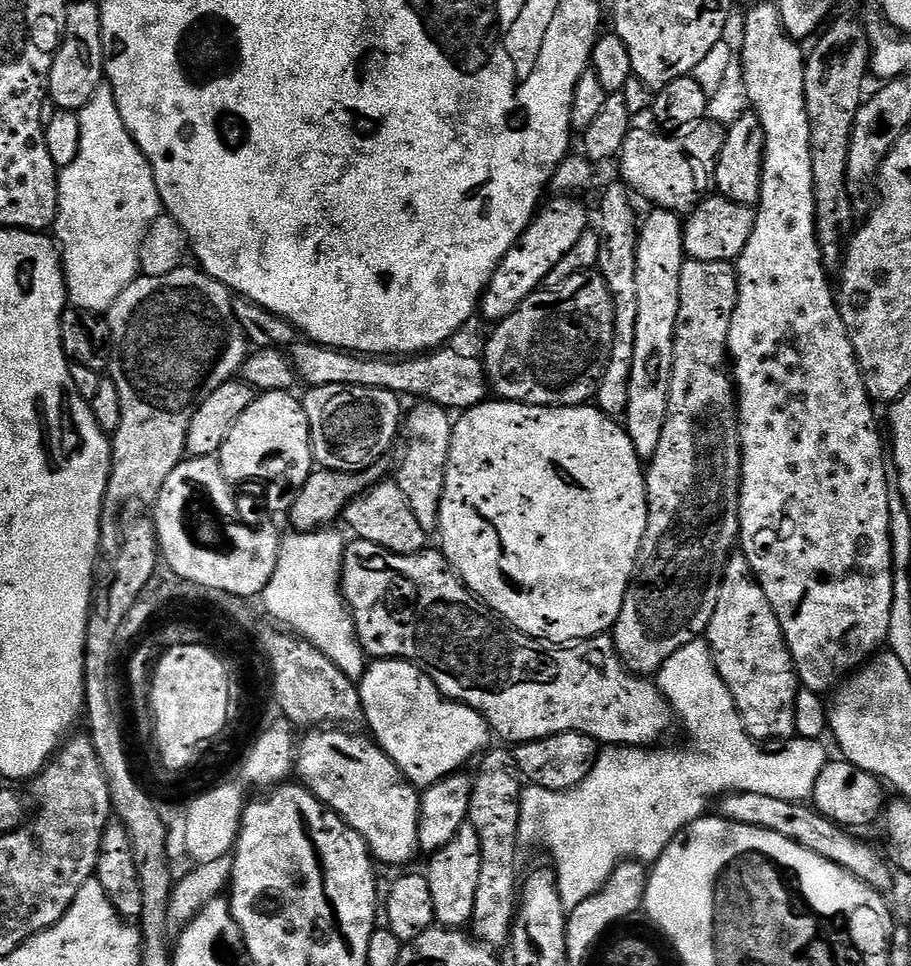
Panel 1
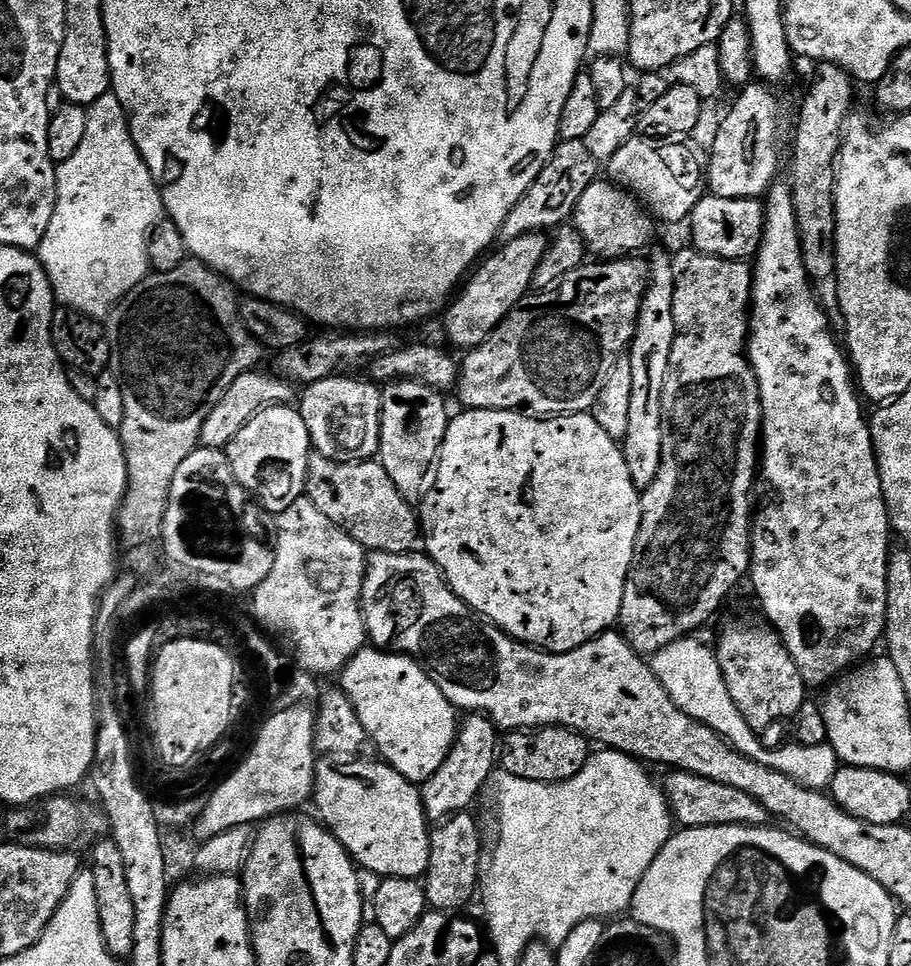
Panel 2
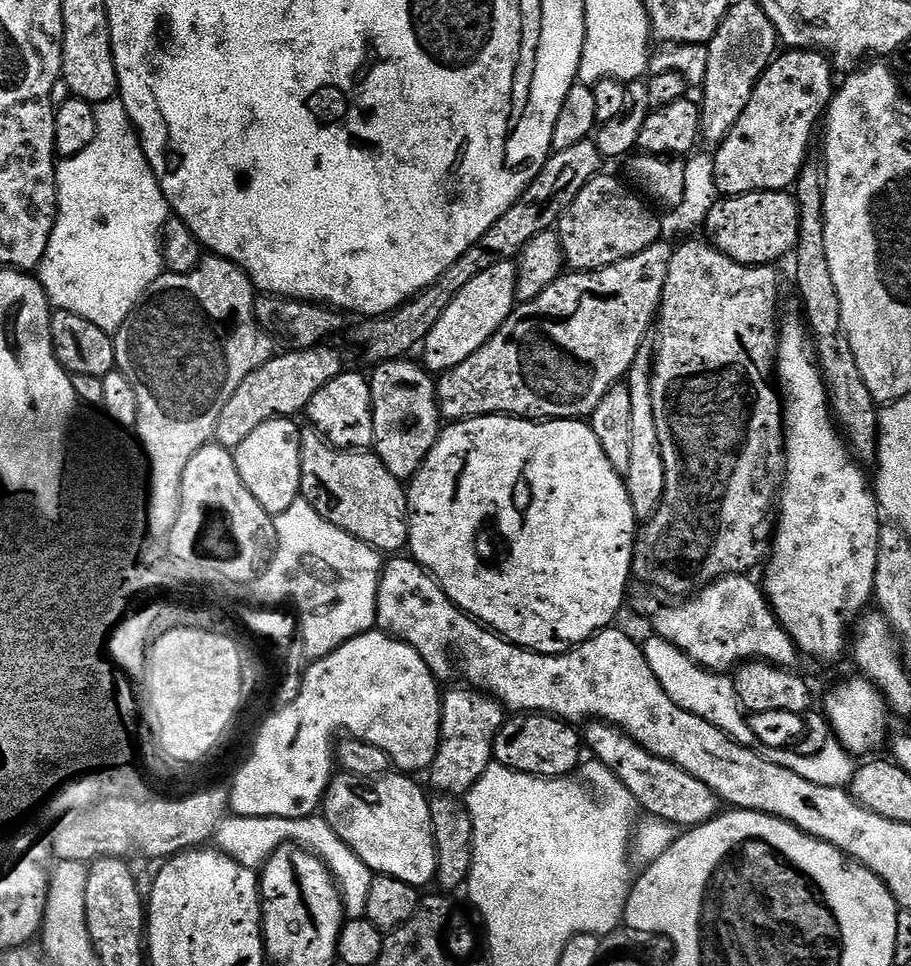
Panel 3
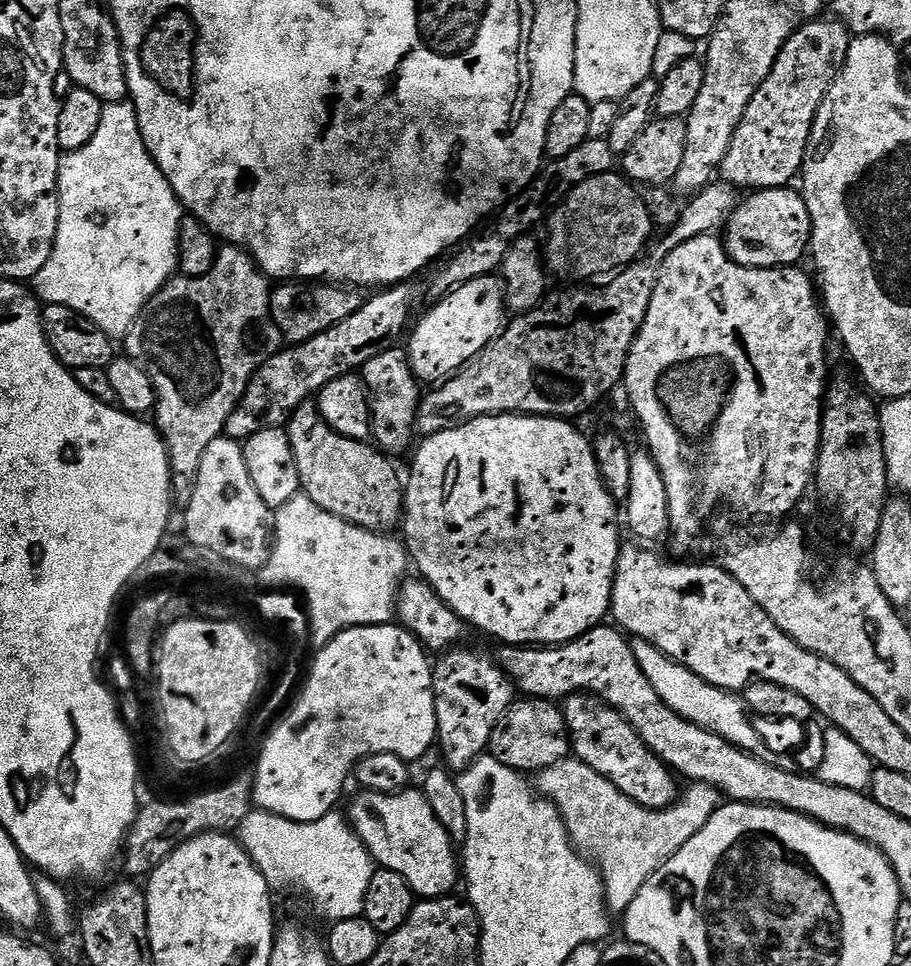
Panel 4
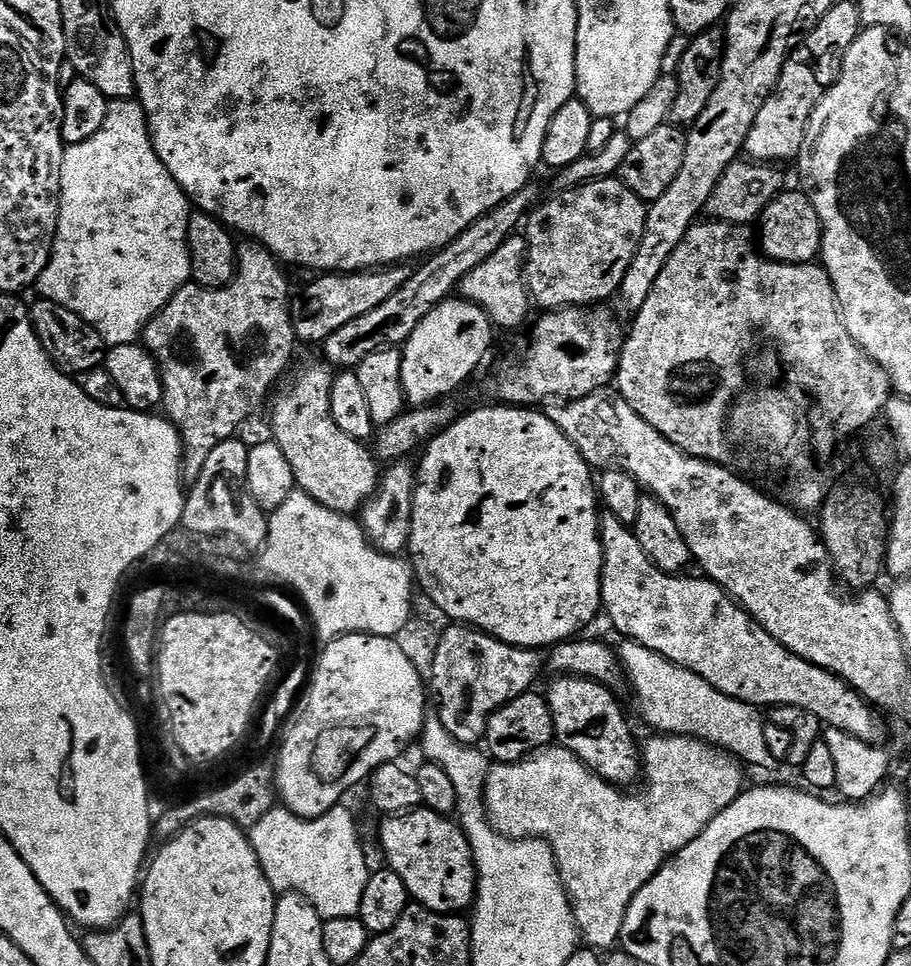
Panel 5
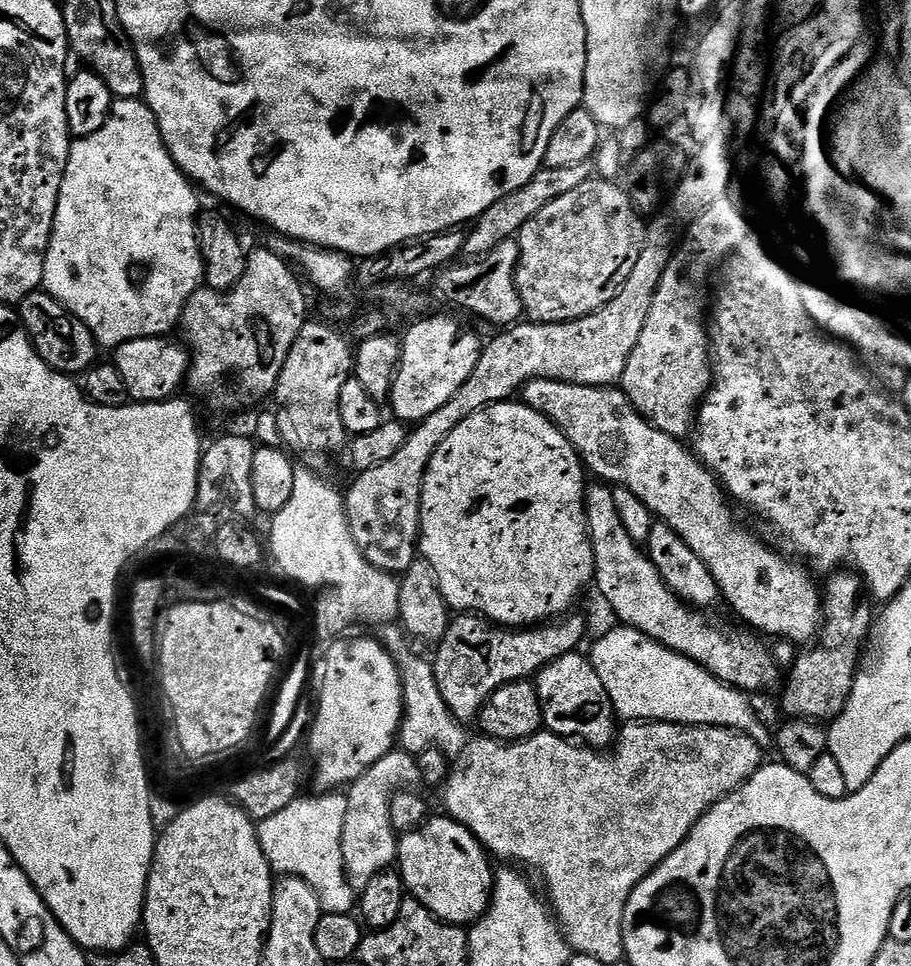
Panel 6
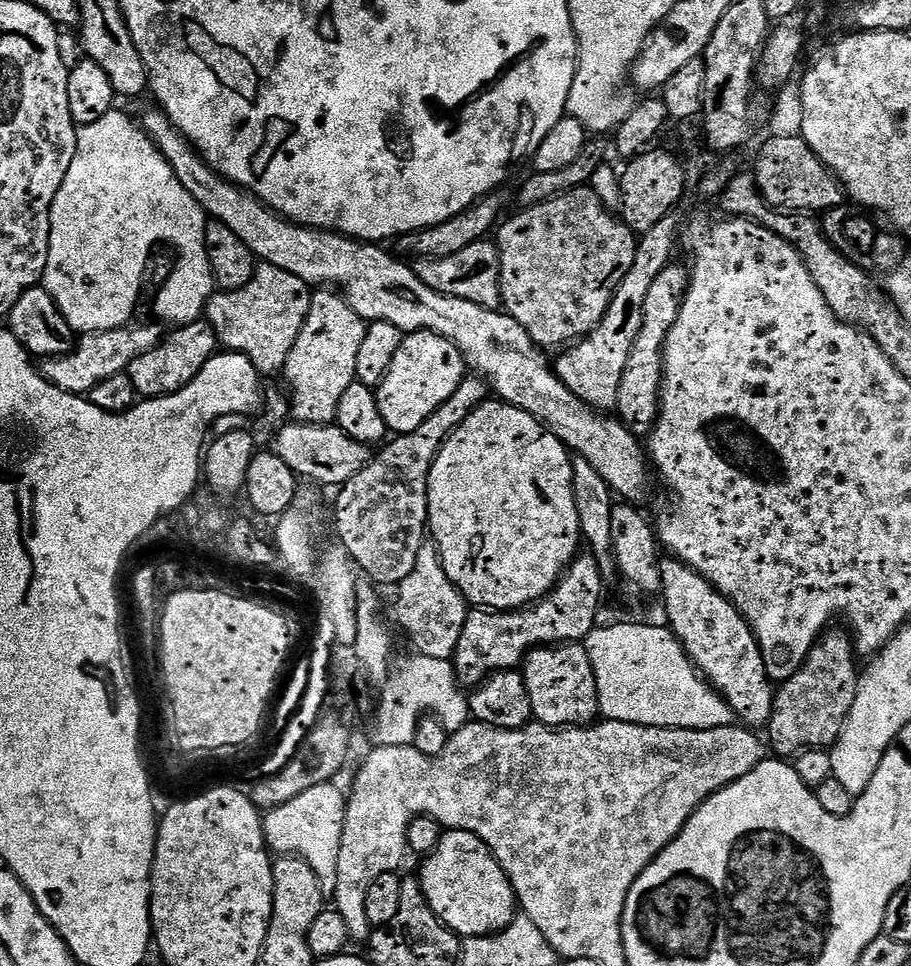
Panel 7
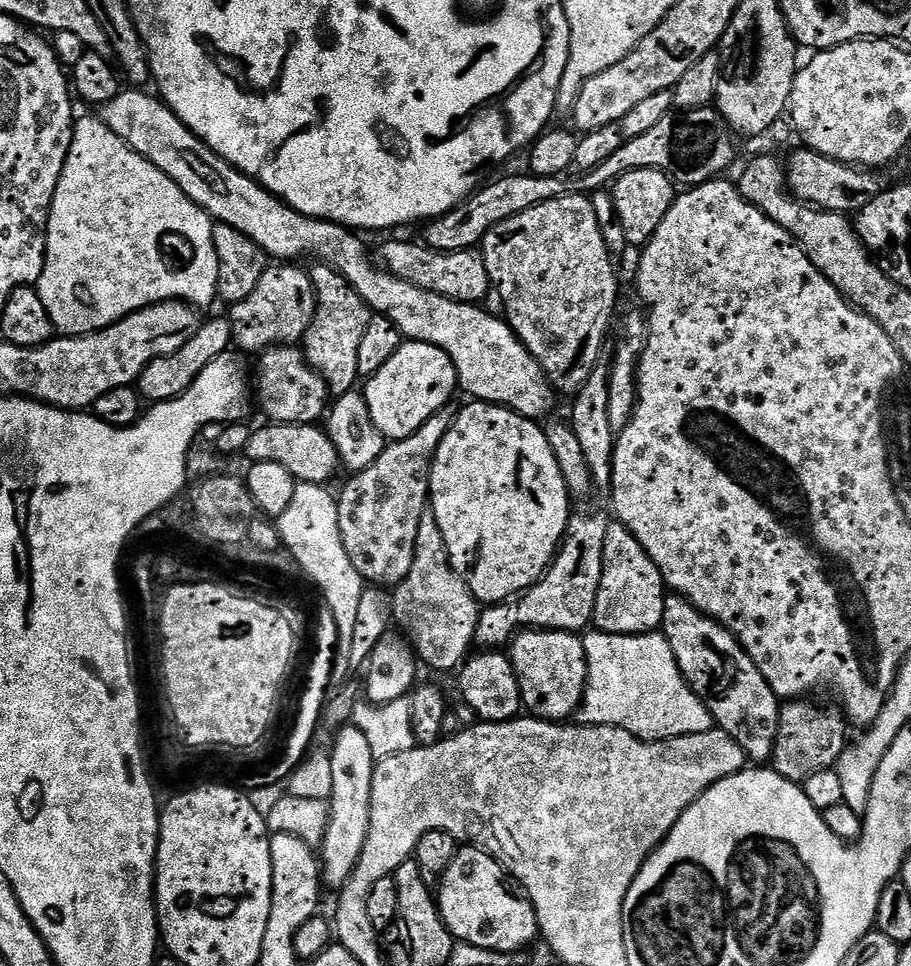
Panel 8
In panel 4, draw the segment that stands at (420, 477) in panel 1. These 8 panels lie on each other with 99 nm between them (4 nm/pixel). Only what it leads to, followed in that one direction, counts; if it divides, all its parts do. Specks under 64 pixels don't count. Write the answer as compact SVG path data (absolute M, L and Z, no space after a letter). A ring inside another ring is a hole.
M394 347L389 352L378 354L378 358L370 358L370 362L364 364L362 375L372 407L372 440L375 447L385 454L404 452L408 447L411 449L412 436L417 435L416 412L420 409L422 385L412 372L407 351Z

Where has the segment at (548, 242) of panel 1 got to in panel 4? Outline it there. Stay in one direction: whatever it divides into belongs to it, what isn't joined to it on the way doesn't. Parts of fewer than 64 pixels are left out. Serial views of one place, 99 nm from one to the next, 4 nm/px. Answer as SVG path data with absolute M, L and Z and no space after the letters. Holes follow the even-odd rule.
M495 275L474 278L431 306L420 321L415 321L406 340L412 372L424 386L435 386L453 376L495 340L506 324L504 286Z

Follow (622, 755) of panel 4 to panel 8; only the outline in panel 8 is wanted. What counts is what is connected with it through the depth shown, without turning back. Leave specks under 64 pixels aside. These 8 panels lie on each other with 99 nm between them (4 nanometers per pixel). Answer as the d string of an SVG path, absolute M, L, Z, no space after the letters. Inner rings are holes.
M530 628L517 632L511 641L510 659L520 687L520 703L533 717L553 722L564 722L577 715L588 681L588 659L583 639L575 632L555 632L549 628Z

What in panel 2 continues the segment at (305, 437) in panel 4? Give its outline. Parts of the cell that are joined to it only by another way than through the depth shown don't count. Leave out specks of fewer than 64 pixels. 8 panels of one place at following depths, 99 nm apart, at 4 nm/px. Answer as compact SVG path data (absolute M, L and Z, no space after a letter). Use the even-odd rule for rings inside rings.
M319 454L309 456L306 498L369 553L415 553L421 543L417 509L398 494L398 486L390 482L390 474L376 460L339 464Z

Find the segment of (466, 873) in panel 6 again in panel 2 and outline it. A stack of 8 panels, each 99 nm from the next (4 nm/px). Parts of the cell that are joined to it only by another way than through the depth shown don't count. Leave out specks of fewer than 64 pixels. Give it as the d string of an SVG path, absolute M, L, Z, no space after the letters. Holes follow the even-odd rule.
M331 759L320 761L314 768L314 804L316 800L316 808L321 816L319 819L324 827L363 871L372 872L381 878L397 876L420 880L430 862L432 842L430 821L424 814L419 787L394 771L386 762L340 762L335 768Z

